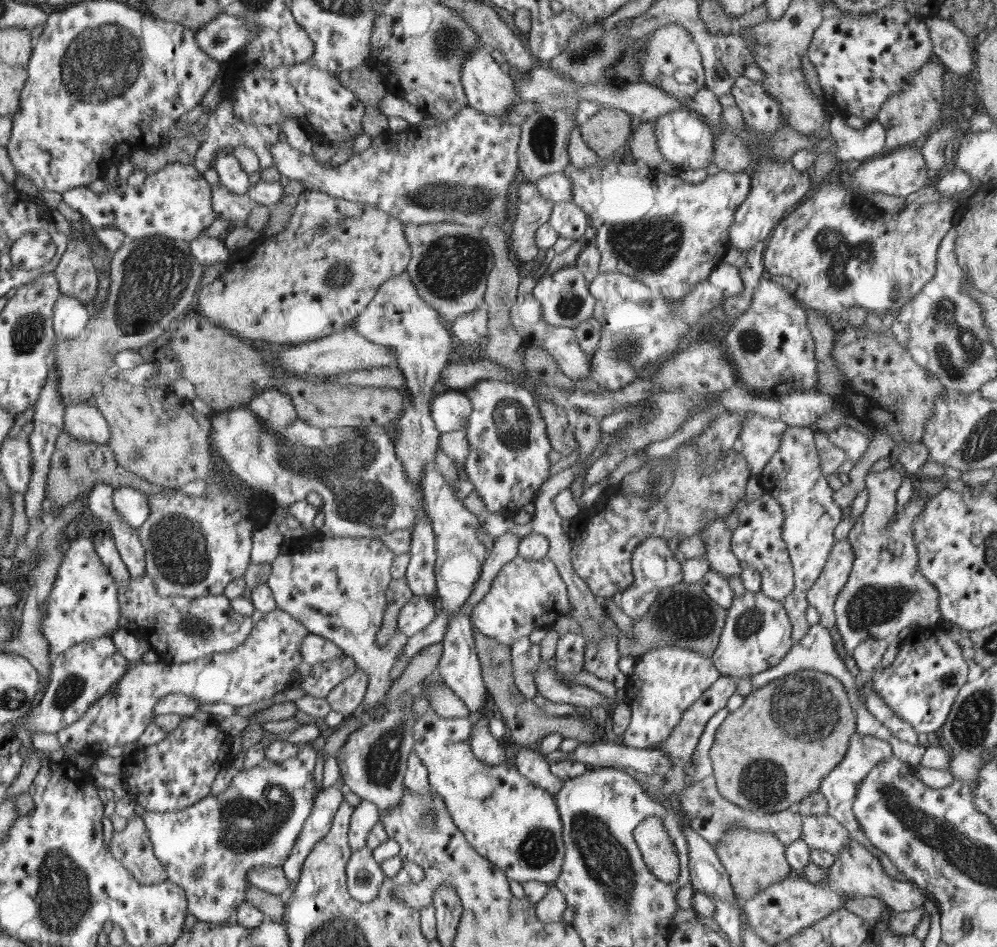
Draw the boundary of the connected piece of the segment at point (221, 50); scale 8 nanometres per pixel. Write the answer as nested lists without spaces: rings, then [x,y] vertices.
[[[222,13],[196,31],[196,40],[199,48],[208,56],[221,62],[229,62],[236,51],[246,48],[258,29],[259,26],[241,16]]]

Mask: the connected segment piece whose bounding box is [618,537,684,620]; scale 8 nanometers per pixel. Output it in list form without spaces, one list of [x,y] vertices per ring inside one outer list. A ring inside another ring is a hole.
[[[649,537],[640,541],[641,543],[634,549],[631,567],[633,570],[634,582],[629,589],[620,596],[618,606],[620,610],[630,617],[630,620],[639,620],[649,609],[649,606],[658,598],[663,588],[670,588],[682,581],[681,563],[674,555],[674,547],[665,539],[659,537]]]

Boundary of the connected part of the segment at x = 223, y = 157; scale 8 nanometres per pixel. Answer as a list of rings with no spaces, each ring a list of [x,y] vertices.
[[[232,151],[221,152],[212,163],[218,173],[219,184],[234,194],[247,194],[250,180]]]

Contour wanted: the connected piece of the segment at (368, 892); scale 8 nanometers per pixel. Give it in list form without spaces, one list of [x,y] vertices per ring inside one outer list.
[[[370,847],[351,851],[347,864],[347,885],[352,897],[361,903],[373,901],[386,879],[381,866],[374,860]]]

